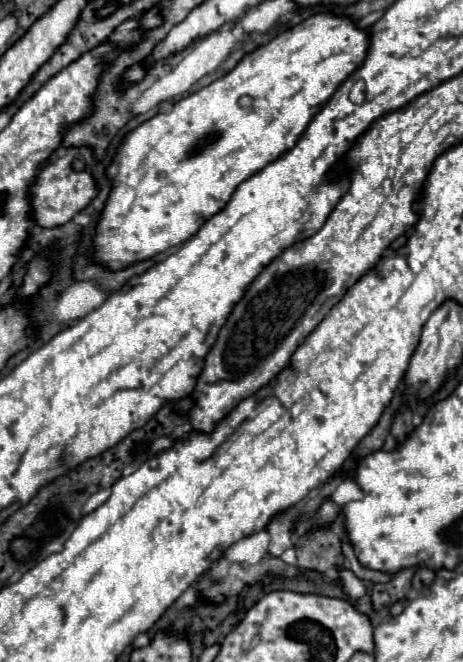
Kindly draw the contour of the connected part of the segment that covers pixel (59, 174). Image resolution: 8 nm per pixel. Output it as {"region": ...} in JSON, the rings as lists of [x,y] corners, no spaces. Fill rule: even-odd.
{"region":[[[79,146],[79,148],[61,148],[51,162],[47,162],[39,176],[37,182],[31,188],[31,206],[33,206],[33,218],[39,226],[45,228],[53,228],[53,226],[61,226],[65,222],[69,222],[73,218],[75,212],[83,210],[89,206],[89,202],[99,194],[99,186],[93,178],[91,172],[91,164],[93,164],[95,156],[93,156],[93,148],[91,146]],[[75,160],[83,160],[85,168],[83,170],[75,170],[73,162]]]}

